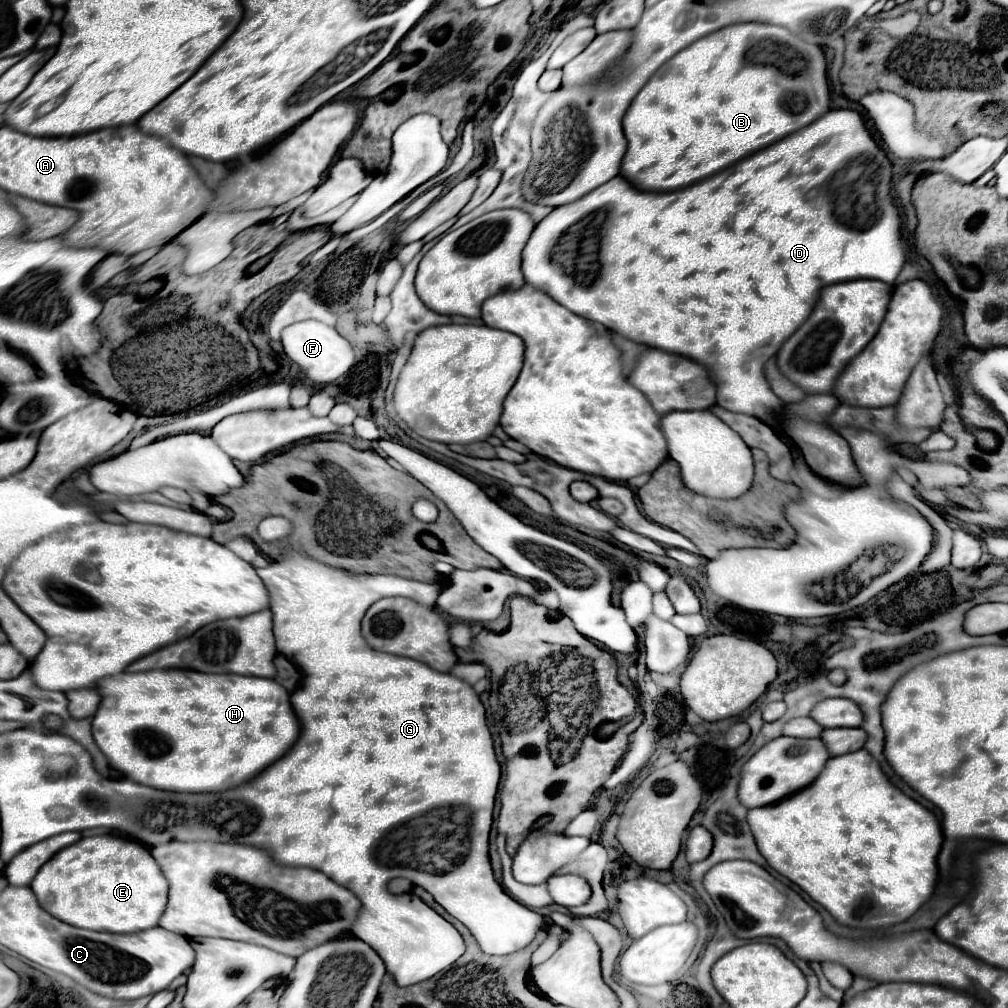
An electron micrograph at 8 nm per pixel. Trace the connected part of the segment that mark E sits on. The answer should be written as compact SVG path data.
M120 835L82 837L78 843L58 851L48 863L44 863L44 867L40 867L40 873L32 881L32 891L36 893L40 907L56 919L82 929L110 933L138 933L156 927L168 901L168 881L152 859L150 849Z

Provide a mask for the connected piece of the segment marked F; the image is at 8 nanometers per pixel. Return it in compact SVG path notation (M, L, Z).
M300 321L286 327L282 331L282 347L286 357L300 367L306 379L318 385L332 383L354 367L354 351L350 343L334 327L328 327L320 321Z

